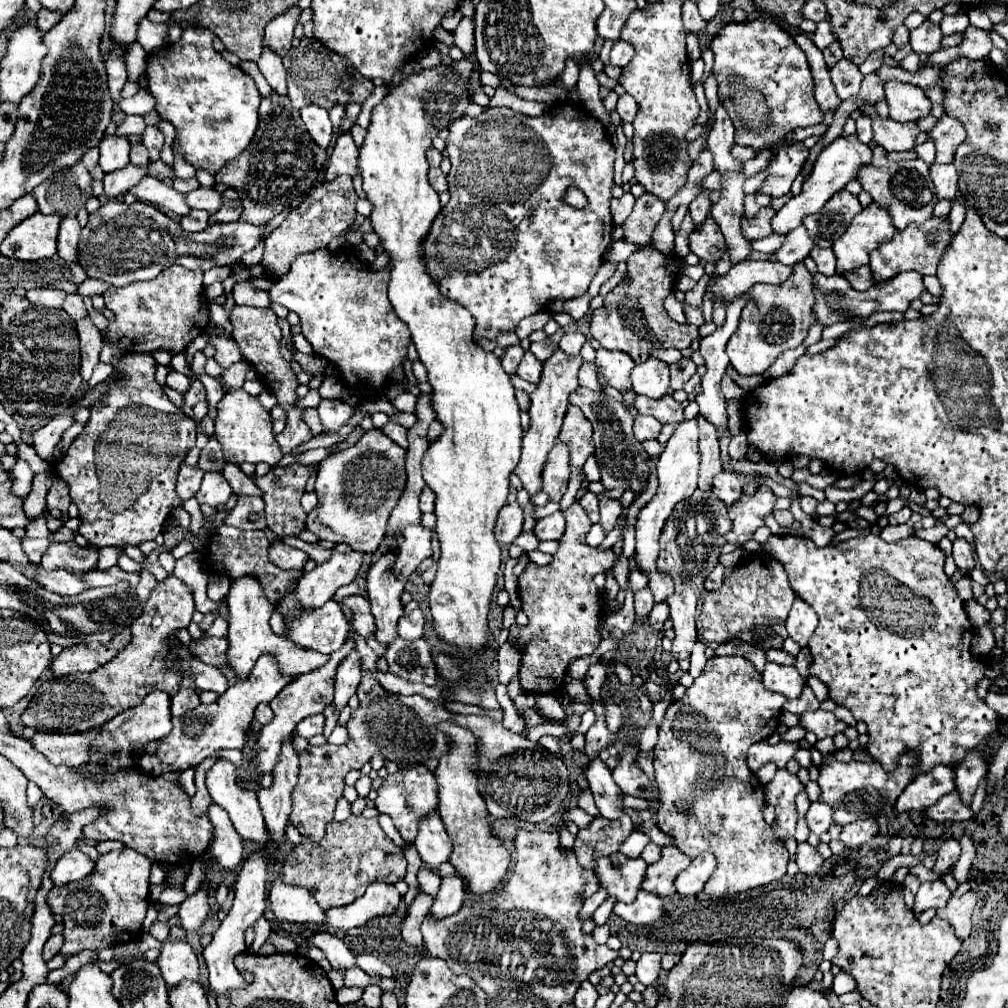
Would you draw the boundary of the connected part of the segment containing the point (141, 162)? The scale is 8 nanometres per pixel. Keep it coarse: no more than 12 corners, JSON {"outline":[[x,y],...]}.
{"outline":[[132,144],[130,162],[136,166],[146,166],[148,150],[144,144]]}

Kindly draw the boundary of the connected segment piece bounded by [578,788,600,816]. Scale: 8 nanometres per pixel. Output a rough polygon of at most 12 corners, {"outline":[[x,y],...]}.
{"outline":[[588,788],[580,792],[578,806],[598,816],[594,796]]}

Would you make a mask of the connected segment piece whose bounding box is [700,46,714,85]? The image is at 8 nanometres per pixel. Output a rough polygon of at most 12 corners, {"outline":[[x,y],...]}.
{"outline":[[710,46],[702,50],[705,72],[700,81],[704,85],[714,64]]}

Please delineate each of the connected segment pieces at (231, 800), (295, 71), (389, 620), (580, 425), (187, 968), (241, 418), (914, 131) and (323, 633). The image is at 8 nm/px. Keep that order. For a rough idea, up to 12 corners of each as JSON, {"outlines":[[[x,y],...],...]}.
{"outlines":[[[220,758],[206,772],[212,800],[236,832],[268,842],[256,792],[236,784],[236,766]],[[320,42],[284,56],[296,110],[364,102],[374,84]],[[396,550],[370,564],[366,590],[376,640],[396,638],[404,580],[392,574]],[[568,406],[558,440],[570,448],[570,466],[594,454],[592,426]],[[168,936],[156,964],[168,986],[198,980],[200,964],[186,940]],[[244,388],[216,406],[226,462],[282,458],[270,412]],[[874,104],[860,114],[872,118],[874,140],[888,152],[912,150],[920,132],[914,122],[880,118]],[[334,600],[288,622],[286,640],[322,654],[350,630]]]}

